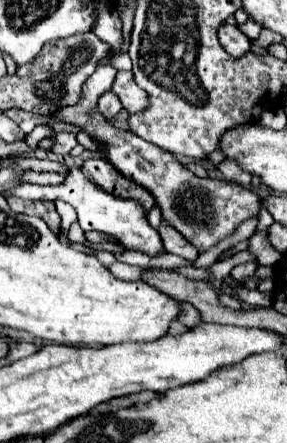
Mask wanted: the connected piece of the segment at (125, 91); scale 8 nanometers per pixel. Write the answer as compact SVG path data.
M118 71L112 87L114 95L120 99L128 113L136 113L148 105L146 93L136 85L132 71Z

